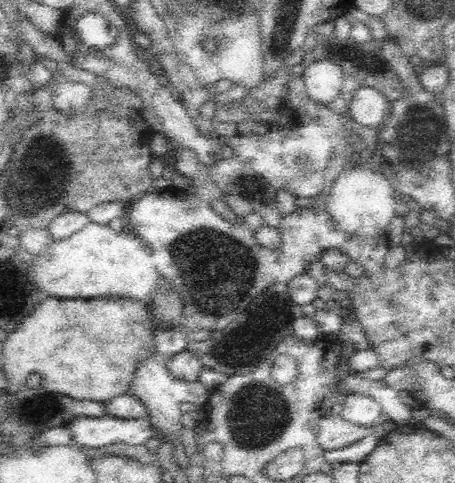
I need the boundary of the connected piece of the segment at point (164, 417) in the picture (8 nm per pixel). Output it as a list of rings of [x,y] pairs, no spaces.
[[[153,354],[148,356],[144,363],[140,363],[140,369],[136,371],[136,377],[127,389],[127,394],[144,403],[144,407],[148,410],[150,424],[156,429],[157,434],[175,445],[180,440],[179,431],[183,427],[181,419],[184,413],[180,410],[180,405],[186,401],[198,406],[204,405],[210,397],[211,389],[208,389],[198,380],[187,382],[173,377],[168,372],[164,359]]]

